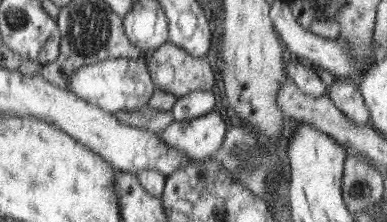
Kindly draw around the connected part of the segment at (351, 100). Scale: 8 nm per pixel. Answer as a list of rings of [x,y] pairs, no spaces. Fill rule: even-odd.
[[[335,77],[338,81],[331,87],[329,94],[333,104],[355,124],[370,125],[370,112],[364,103],[358,85],[350,77]]]

